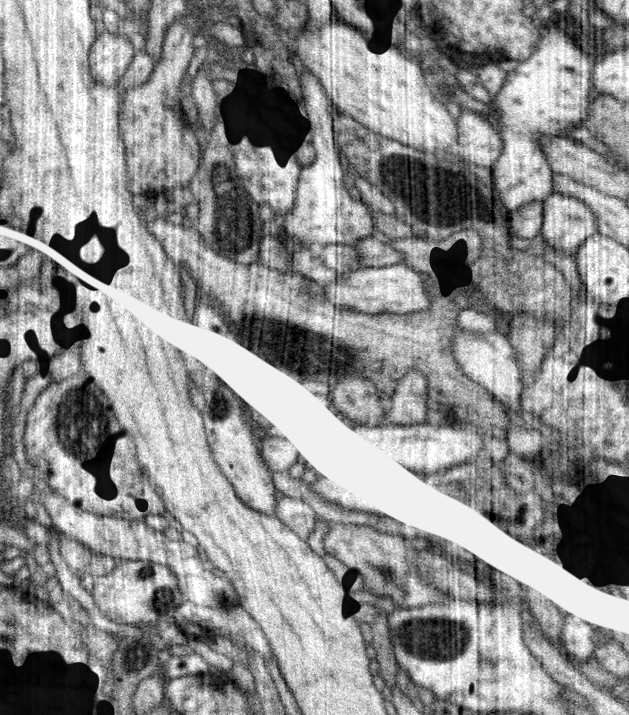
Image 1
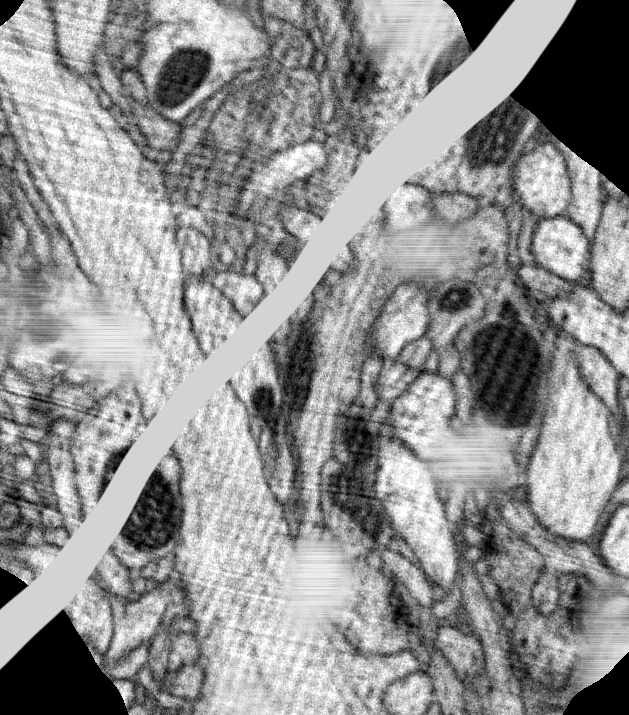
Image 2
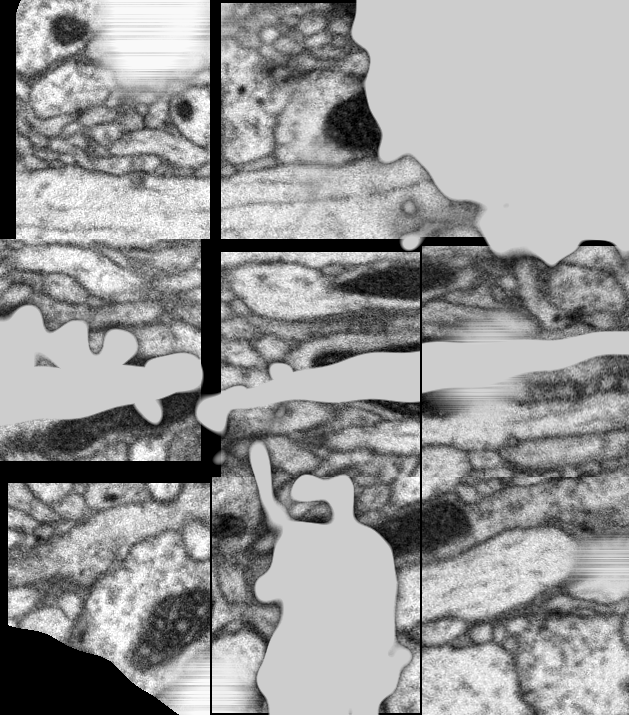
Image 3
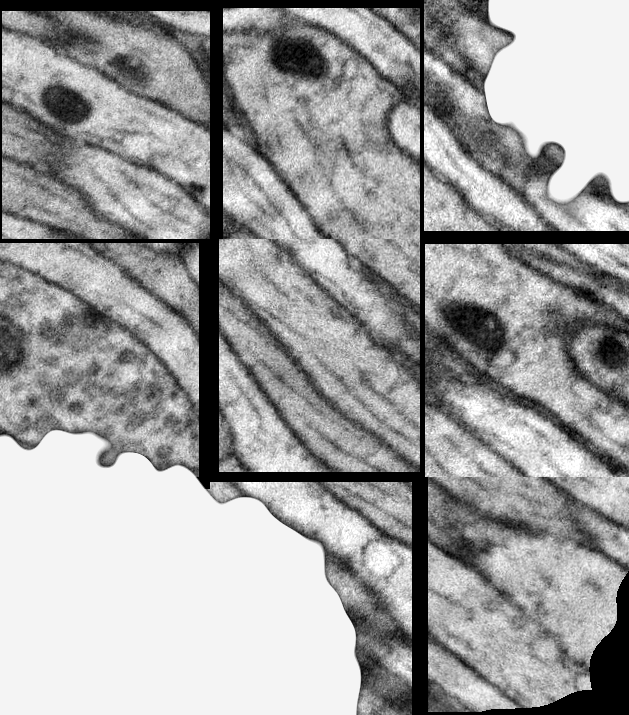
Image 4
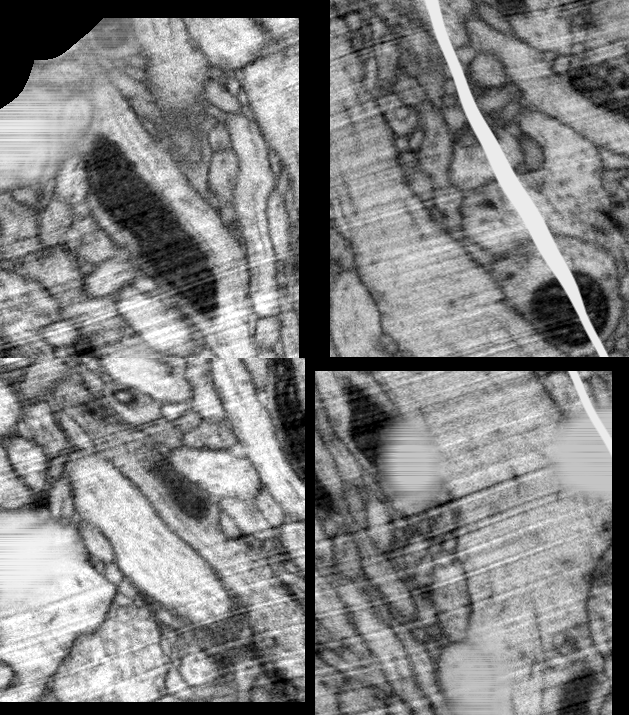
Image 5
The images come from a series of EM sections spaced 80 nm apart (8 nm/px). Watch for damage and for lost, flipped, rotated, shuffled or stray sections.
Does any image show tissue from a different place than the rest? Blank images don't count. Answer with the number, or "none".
4

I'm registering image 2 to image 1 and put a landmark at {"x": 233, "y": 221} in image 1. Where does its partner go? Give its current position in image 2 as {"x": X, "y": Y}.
{"x": 348, "y": 496}

